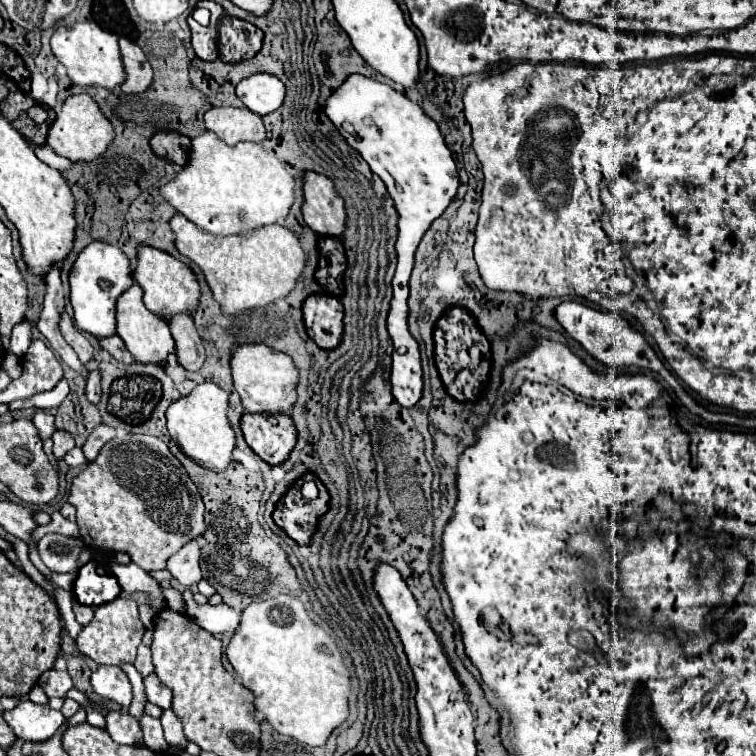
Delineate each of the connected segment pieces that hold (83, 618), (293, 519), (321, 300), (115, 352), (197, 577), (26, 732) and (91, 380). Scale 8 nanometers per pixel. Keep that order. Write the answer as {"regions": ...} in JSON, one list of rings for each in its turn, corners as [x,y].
{"regions":[[[[74,600],[74,614],[76,614],[76,620],[82,626],[86,626],[94,618],[94,608],[92,606],[82,606],[78,600]]],[[[306,474],[294,482],[294,486],[286,492],[286,496],[278,502],[274,510],[274,520],[276,524],[300,546],[308,546],[310,538],[314,536],[318,528],[318,520],[326,514],[330,494],[326,486],[322,484],[320,496],[314,500],[308,500],[302,496],[302,484],[308,480],[314,480],[314,474]]],[[[312,294],[304,302],[304,322],[310,338],[324,350],[334,350],[342,342],[344,306],[338,298]]],[[[118,336],[102,338],[102,340],[100,340],[100,346],[102,346],[104,350],[108,350],[108,352],[118,360],[118,362],[124,362],[124,364],[132,364],[132,362],[134,362],[132,354],[126,350],[124,342],[122,342]]],[[[192,540],[180,552],[176,552],[168,560],[168,570],[184,586],[198,584],[202,580],[202,572],[200,572],[200,546],[198,546],[198,542]]],[[[22,700],[14,710],[2,714],[8,726],[14,730],[16,738],[26,742],[48,740],[66,722],[60,710],[52,710],[50,706],[38,706],[28,700]]],[[[92,368],[90,374],[88,374],[88,382],[86,382],[86,396],[92,404],[98,404],[100,402],[100,394],[102,394],[102,388],[100,388],[100,370],[98,368]]]]}

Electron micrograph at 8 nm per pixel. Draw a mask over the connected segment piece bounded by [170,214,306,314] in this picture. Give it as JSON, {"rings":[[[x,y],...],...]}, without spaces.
{"rings":[[[176,214],[170,220],[170,226],[176,234],[176,248],[202,268],[214,298],[226,314],[268,306],[274,300],[284,298],[292,292],[306,266],[306,254],[296,234],[278,224],[264,226],[244,238],[208,234],[188,222],[182,214]]]}

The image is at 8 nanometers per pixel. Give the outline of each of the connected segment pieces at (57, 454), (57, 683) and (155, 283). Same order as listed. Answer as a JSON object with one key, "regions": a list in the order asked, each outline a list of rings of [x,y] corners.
{"regions":[[[[56,430],[56,432],[52,434],[52,440],[54,440],[54,448],[52,448],[54,458],[56,458],[56,462],[60,462],[60,460],[66,456],[66,452],[74,448],[74,438],[72,438],[68,432]]],[[[48,670],[40,676],[38,680],[40,688],[46,692],[48,698],[66,698],[66,692],[72,688],[72,678],[68,672],[58,672],[58,670]]],[[[140,246],[138,256],[140,258],[134,270],[134,278],[136,284],[140,284],[144,290],[146,308],[164,320],[170,320],[176,314],[194,314],[200,306],[200,284],[196,274],[184,262],[150,246]]]]}

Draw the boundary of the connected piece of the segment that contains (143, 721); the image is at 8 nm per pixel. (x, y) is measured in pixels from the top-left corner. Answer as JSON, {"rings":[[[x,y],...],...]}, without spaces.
{"rings":[[[144,712],[142,718],[140,718],[140,728],[142,728],[142,734],[144,734],[144,744],[148,748],[158,750],[158,752],[166,752],[168,750],[168,742],[164,740],[160,720],[156,720],[156,718],[152,718],[152,716],[148,716]]]}

